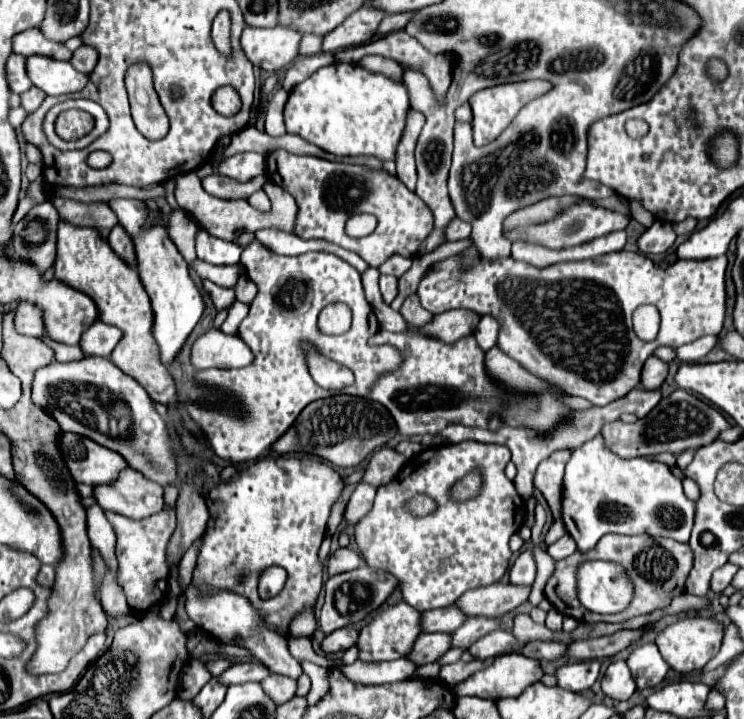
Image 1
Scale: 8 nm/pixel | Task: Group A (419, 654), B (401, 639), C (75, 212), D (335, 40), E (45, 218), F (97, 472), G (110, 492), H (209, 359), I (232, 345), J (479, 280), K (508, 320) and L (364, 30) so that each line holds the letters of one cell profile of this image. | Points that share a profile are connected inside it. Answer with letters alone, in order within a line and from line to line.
A
B
C
D L
E
F
G
H I
J K

